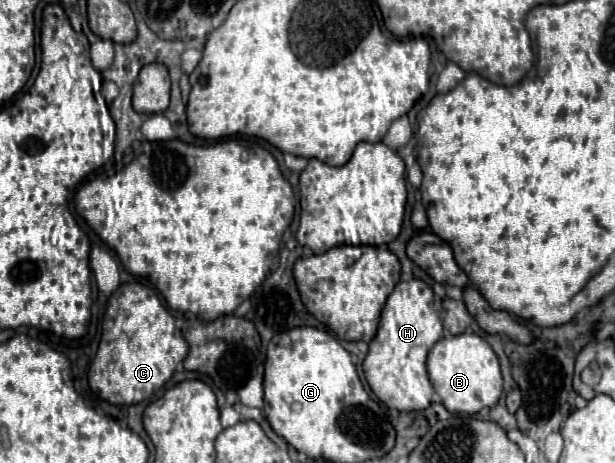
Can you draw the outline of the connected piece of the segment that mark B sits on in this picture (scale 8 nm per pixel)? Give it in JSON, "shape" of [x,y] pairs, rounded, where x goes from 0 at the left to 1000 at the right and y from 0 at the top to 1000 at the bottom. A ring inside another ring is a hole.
{"shape":[[[771,719],[725,724],[696,762],[696,810],[719,870],[735,892],[771,896],[784,879],[800,879],[816,853],[816,806],[797,741]]]}

